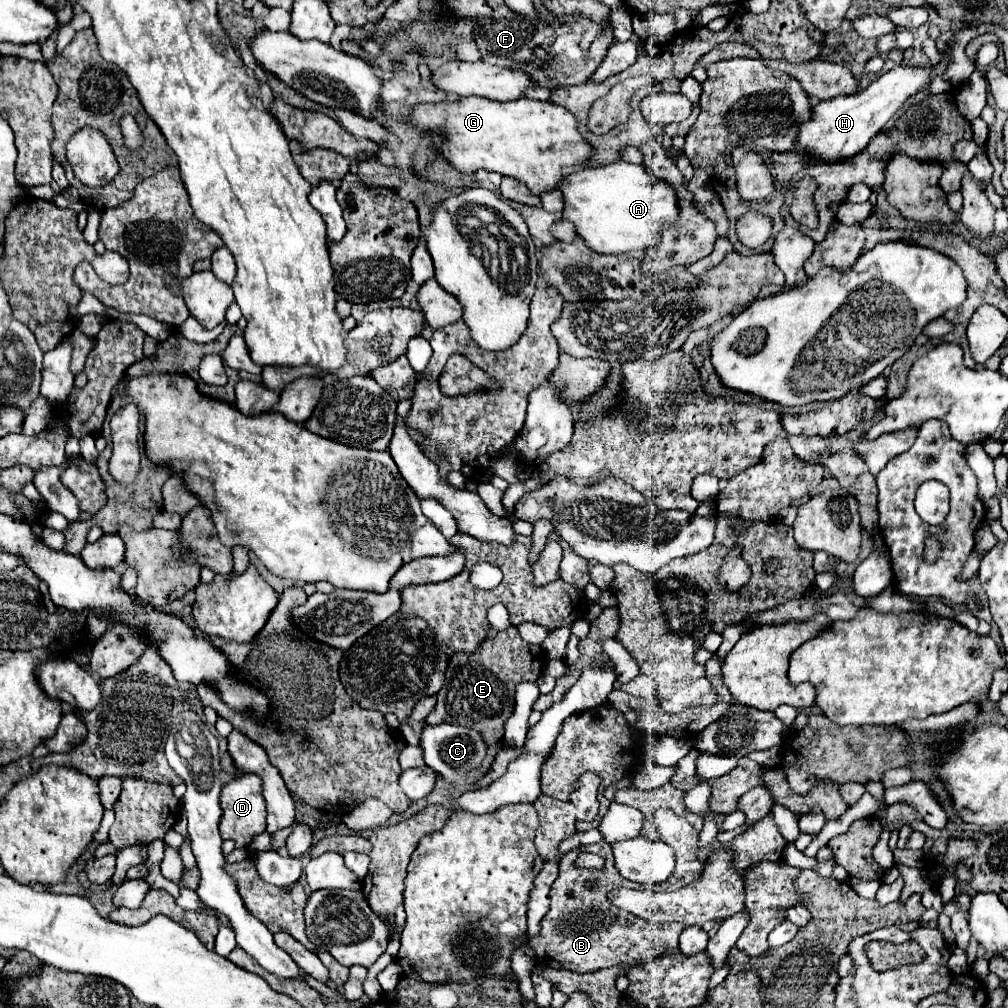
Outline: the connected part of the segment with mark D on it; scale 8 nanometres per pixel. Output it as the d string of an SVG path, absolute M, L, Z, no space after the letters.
M244 774L240 778L232 778L226 786L222 786L220 806L222 806L220 836L222 840L234 840L236 848L246 848L252 836L262 834L266 830L266 802L262 796L260 776Z

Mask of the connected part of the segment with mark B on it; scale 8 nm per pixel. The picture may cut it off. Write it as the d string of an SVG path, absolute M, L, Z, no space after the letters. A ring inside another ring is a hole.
M592 844L574 848L572 852L562 856L560 872L550 892L550 910L540 922L538 940L536 936L530 940L530 946L536 952L536 960L540 964L572 970L578 974L588 974L602 968L612 968L616 964L632 964L632 962L644 964L668 952L670 948L678 946L678 936L684 930L680 928L680 924L670 924L670 926L648 924L646 920L616 908L608 900L606 894L612 888L620 888L620 886L634 888L630 880L624 880L620 872L616 872L614 862L606 862L606 860L614 860L614 856L604 858L604 868L588 870L576 866L576 858L580 856L580 852L592 852ZM586 880L600 880L600 882L594 890L588 890L584 888Z

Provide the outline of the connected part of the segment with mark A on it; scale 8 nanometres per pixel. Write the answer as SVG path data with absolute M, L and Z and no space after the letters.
M624 160L612 162L598 168L582 168L578 172L568 174L558 190L564 198L562 218L574 224L576 234L584 240L584 244L598 254L628 254L628 252L642 252L644 248L658 242L658 232L664 226L672 226L678 216L678 198L672 186L662 180L652 180L644 166L628 164Z

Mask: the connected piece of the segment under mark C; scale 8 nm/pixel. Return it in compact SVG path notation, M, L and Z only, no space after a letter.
M454 724L424 726L420 734L420 748L424 752L424 762L430 768L434 768L440 776L444 776L448 782L464 782L470 776L470 772L480 768L486 756L486 744L482 742L480 732Z

